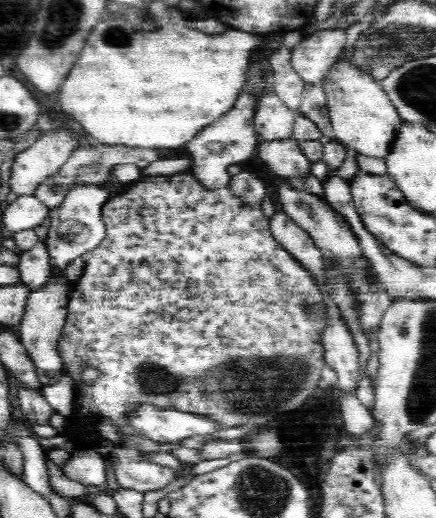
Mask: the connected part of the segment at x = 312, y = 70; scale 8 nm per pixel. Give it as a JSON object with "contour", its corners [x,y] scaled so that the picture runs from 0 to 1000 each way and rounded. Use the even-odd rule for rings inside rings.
{"contour":[[[787,54],[736,58],[674,81],[661,97],[665,125],[702,164],[736,166],[775,120],[794,79]]]}

